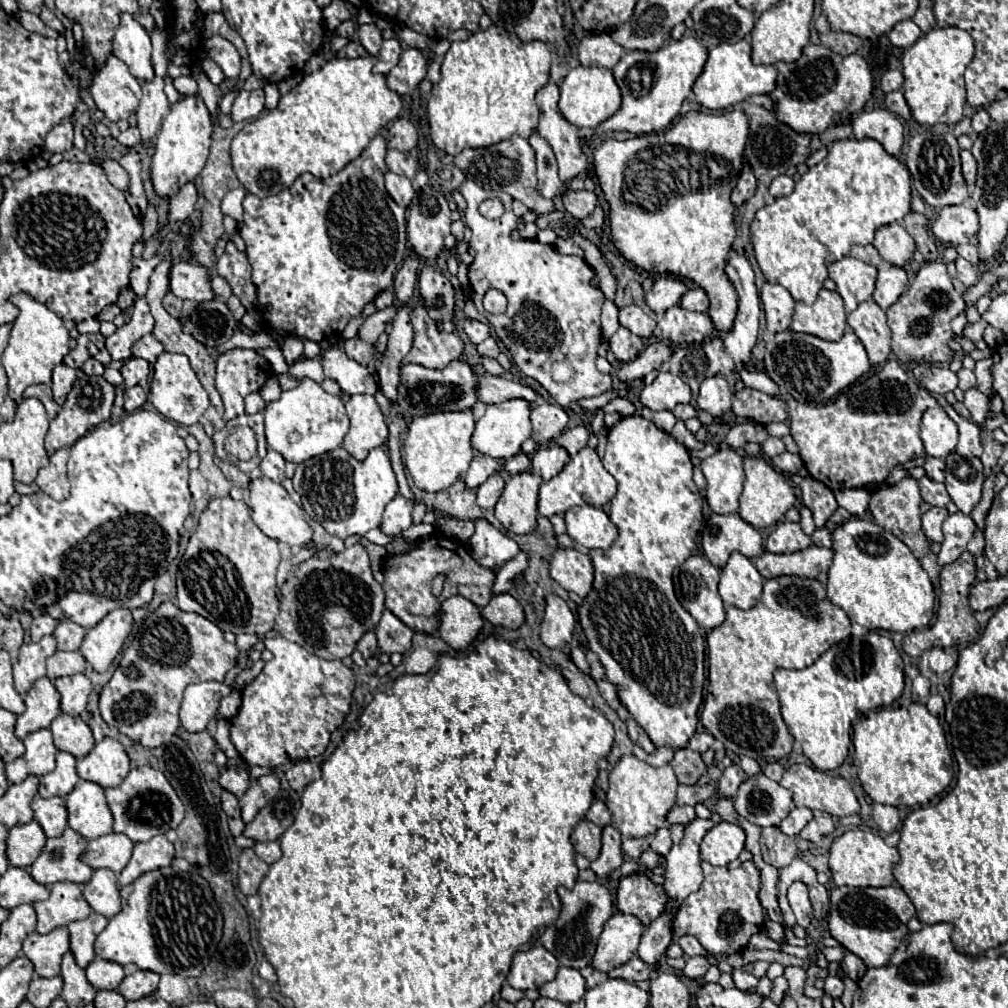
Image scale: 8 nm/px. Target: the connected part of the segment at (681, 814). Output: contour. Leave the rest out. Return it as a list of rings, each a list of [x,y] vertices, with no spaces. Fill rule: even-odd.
[[[675,805],[669,813],[667,813],[667,823],[669,825],[675,825],[675,823],[689,823],[689,817],[687,817],[687,811],[685,811],[685,807],[679,807],[679,805]]]

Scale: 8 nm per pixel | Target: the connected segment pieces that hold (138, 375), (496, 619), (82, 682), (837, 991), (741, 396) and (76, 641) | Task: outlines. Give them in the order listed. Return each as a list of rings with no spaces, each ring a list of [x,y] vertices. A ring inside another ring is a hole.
[[[133,357],[121,367],[121,375],[125,379],[125,387],[135,387],[135,385],[139,385],[139,383],[143,383],[147,379],[149,363],[145,359]]]
[[[501,593],[501,595],[491,597],[489,605],[485,605],[481,609],[481,615],[489,623],[505,627],[505,629],[519,629],[523,625],[523,621],[525,621],[523,607],[509,593]]]
[[[79,673],[71,677],[59,677],[55,679],[53,685],[61,695],[61,711],[71,717],[77,717],[87,705],[87,697],[91,693],[91,681]]]
[[[827,977],[825,979],[825,993],[831,999],[839,999],[841,993],[843,993],[843,981],[839,977]]]
[[[741,389],[733,395],[733,413],[737,417],[747,417],[759,425],[783,423],[787,421],[787,405],[779,397],[767,395],[757,389]]]
[[[59,621],[57,629],[53,631],[53,637],[57,641],[57,649],[79,651],[79,647],[85,639],[85,629],[81,625],[71,623],[71,621]]]

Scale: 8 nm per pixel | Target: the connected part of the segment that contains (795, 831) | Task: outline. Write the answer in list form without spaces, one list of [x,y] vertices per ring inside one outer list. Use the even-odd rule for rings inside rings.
[[[793,807],[791,813],[781,821],[779,829],[791,837],[799,835],[799,831],[813,819],[813,811],[807,807]]]

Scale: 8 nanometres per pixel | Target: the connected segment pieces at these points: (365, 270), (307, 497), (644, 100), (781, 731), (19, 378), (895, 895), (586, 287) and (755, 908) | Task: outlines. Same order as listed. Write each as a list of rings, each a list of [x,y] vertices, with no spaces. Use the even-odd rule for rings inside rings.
[[[377,135],[369,145],[367,149],[355,159],[351,161],[343,171],[339,171],[337,175],[343,175],[341,183],[337,185],[325,185],[321,179],[315,179],[311,173],[303,173],[291,187],[283,189],[281,193],[273,195],[273,197],[265,197],[265,199],[259,199],[251,193],[245,195],[243,199],[243,211],[245,211],[245,219],[239,227],[239,233],[245,241],[245,253],[247,253],[247,259],[253,267],[253,283],[257,287],[257,311],[261,315],[261,319],[271,327],[275,329],[279,335],[287,337],[289,333],[299,337],[299,339],[309,339],[309,341],[323,341],[331,335],[339,335],[345,325],[353,319],[353,317],[359,317],[363,307],[373,301],[381,291],[389,289],[393,285],[393,277],[395,277],[395,271],[399,269],[399,265],[403,263],[405,259],[405,209],[399,207],[387,193],[385,185],[383,185],[383,175],[387,171],[387,165],[385,165],[385,153],[387,153],[387,141]]]
[[[339,447],[299,463],[293,475],[293,489],[301,495],[303,509],[315,523],[323,525],[327,533],[347,539],[349,535],[365,535],[381,525],[385,505],[397,495],[397,481],[381,447],[371,449],[365,461],[353,459]]]
[[[695,37],[671,41],[655,53],[625,51],[621,61],[613,69],[615,83],[619,85],[623,95],[623,103],[615,115],[593,129],[593,137],[601,137],[607,131],[629,131],[635,135],[663,131],[679,115],[681,103],[691,93],[691,87],[701,75],[705,61],[707,49]]]
[[[775,577],[763,583],[763,595],[755,607],[747,611],[725,609],[727,619],[723,625],[707,633],[707,659],[709,659],[709,685],[703,701],[703,711],[699,715],[701,725],[731,751],[731,743],[743,751],[735,755],[747,757],[787,757],[793,749],[793,737],[781,717],[779,697],[773,683],[773,671],[777,667],[785,669],[805,669],[817,661],[831,645],[849,637],[851,621],[843,609],[835,607],[825,593],[825,587],[817,579],[803,577]]]
[[[27,293],[13,295],[9,301],[19,309],[19,315],[13,321],[9,345],[1,357],[1,363],[9,377],[9,397],[13,401],[21,401],[21,395],[29,385],[51,383],[53,367],[59,365],[69,351],[69,331],[53,311],[49,311],[43,303],[31,299]]]
[[[893,883],[887,887],[835,887],[829,893],[831,907],[827,915],[829,933],[843,947],[863,959],[867,967],[881,967],[897,951],[903,937],[909,933],[907,921],[915,915],[915,907],[905,891]]]
[[[465,181],[461,193],[467,201],[465,223],[471,229],[469,253],[473,255],[473,263],[469,265],[469,285],[477,311],[495,327],[497,337],[505,343],[521,373],[537,379],[561,407],[581,415],[583,409],[577,401],[609,391],[613,381],[611,375],[599,373],[595,367],[597,347],[601,343],[599,315],[605,297],[601,289],[595,289],[589,283],[595,275],[593,269],[577,255],[561,255],[553,245],[541,245],[533,239],[513,241],[511,231],[517,225],[517,217],[511,211],[507,193],[485,191],[473,181]],[[489,197],[501,199],[505,207],[505,213],[495,221],[489,221],[479,213],[479,205]],[[491,287],[499,289],[509,301],[507,311],[501,315],[489,315],[481,305],[483,295]],[[555,361],[567,361],[575,369],[575,377],[565,383],[553,381],[551,365]]]
[[[701,861],[701,869],[703,869],[703,883],[699,887],[699,891],[691,893],[683,905],[679,907],[675,919],[673,919],[673,933],[675,937],[681,937],[681,935],[695,935],[697,941],[703,945],[703,949],[707,953],[735,953],[735,951],[741,951],[743,947],[747,947],[751,935],[759,933],[761,927],[763,927],[763,907],[759,903],[759,871],[757,867],[753,865],[753,861],[745,861],[741,863],[741,867],[737,869],[727,869],[727,867],[713,867],[705,861]]]

